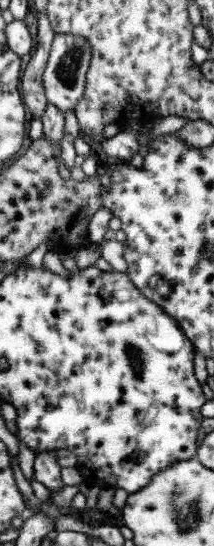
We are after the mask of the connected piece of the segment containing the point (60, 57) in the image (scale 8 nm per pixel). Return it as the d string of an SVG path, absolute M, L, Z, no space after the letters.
M55 34L52 51L43 75L44 89L50 102L54 102L64 111L74 111L84 97L87 73L93 58L88 38L80 34Z

